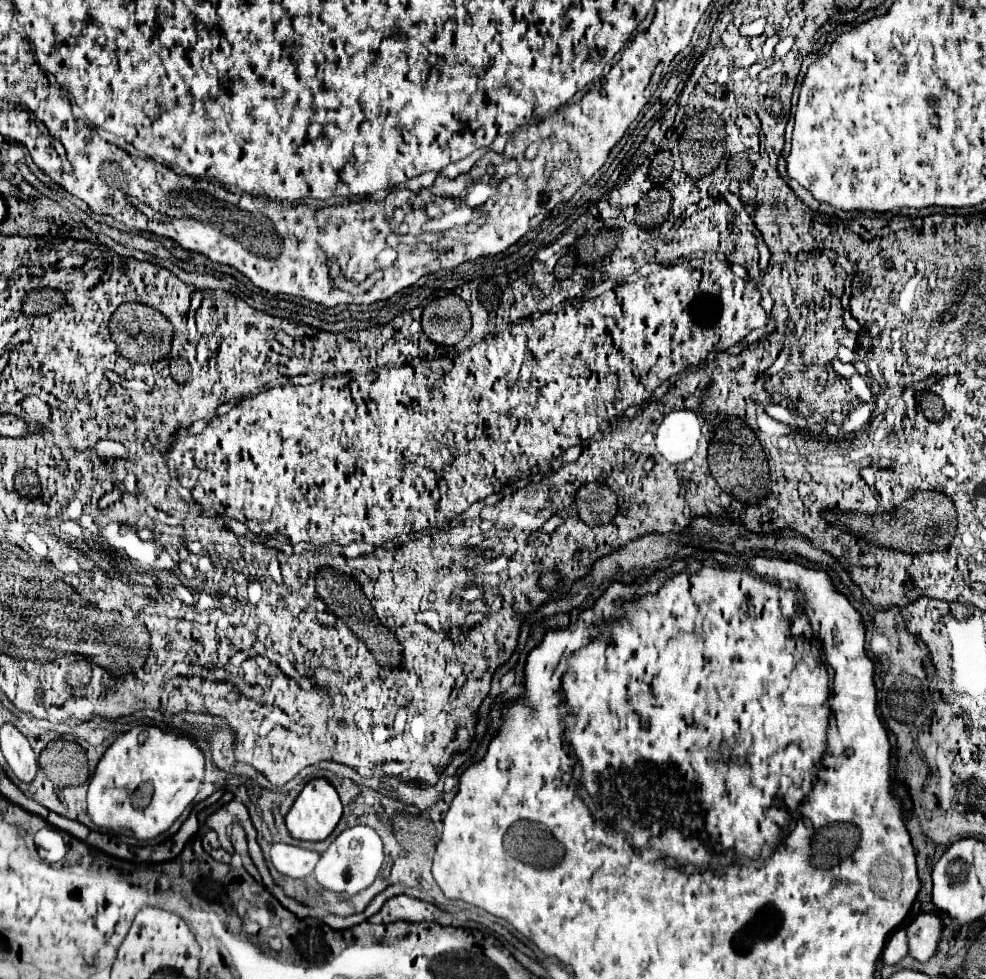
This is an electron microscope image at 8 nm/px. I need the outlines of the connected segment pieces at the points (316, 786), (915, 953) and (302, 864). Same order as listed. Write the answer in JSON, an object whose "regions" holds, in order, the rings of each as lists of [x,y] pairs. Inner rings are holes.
{"regions":[[[[312,779],[286,815],[286,827],[294,839],[326,839],[342,815],[342,803],[328,779]]],[[[930,913],[918,915],[908,925],[910,955],[922,963],[932,959],[938,951],[940,941],[942,941],[942,931],[944,931],[944,923],[938,915],[930,915]]],[[[276,843],[270,851],[272,865],[282,875],[288,875],[288,877],[312,875],[318,859],[320,859],[318,851],[310,851],[310,849],[302,849],[302,847],[286,845],[286,843]]]]}

